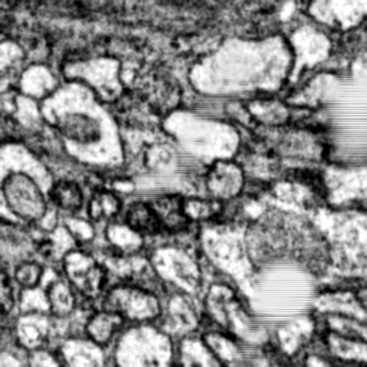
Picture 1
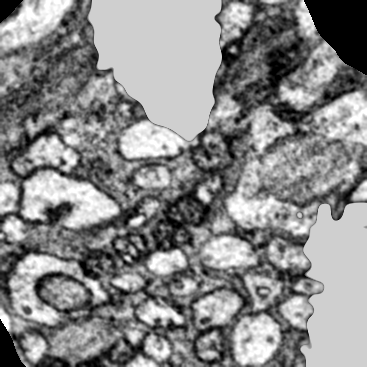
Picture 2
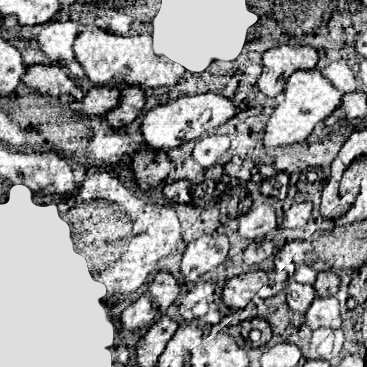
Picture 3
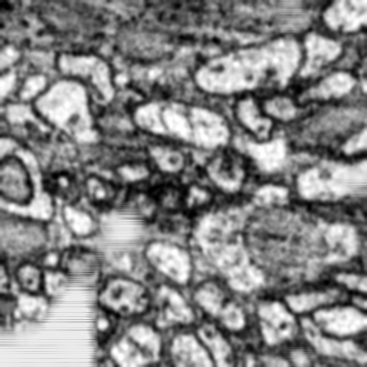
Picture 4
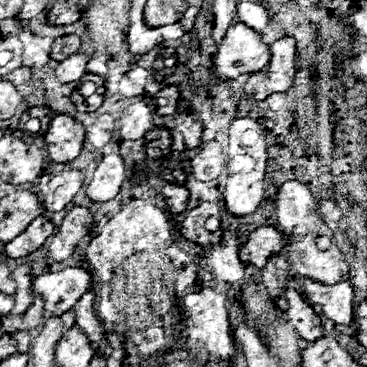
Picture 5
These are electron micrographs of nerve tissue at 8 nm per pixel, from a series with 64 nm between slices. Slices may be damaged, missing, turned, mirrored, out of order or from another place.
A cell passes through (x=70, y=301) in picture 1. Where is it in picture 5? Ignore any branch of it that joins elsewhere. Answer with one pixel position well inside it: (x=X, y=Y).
(x=72, y=68)

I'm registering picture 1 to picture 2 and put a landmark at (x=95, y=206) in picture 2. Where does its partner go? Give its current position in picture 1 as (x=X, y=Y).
(x=101, y=145)

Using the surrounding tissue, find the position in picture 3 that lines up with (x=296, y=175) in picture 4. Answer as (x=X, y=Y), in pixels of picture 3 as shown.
(x=80, y=167)

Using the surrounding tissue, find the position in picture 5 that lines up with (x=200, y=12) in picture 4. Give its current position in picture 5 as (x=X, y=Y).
(x=355, y=173)

